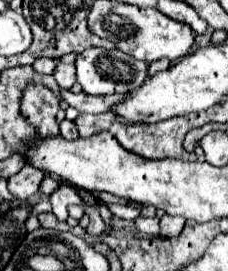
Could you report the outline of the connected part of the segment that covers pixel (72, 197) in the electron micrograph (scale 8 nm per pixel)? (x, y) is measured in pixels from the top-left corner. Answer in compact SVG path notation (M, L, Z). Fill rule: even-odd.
M60 181L58 189L50 195L50 203L52 203L52 207L54 207L52 213L58 217L58 221L68 219L68 211L66 211L68 205L76 203L76 205L84 207L84 201L82 201L82 197L78 195L76 187L72 187L72 185L66 183L66 181Z

